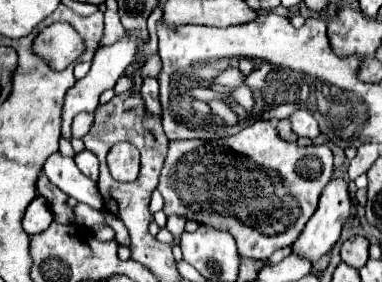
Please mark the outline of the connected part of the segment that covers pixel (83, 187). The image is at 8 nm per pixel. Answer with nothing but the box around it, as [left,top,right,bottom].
[44,152,104,210]

